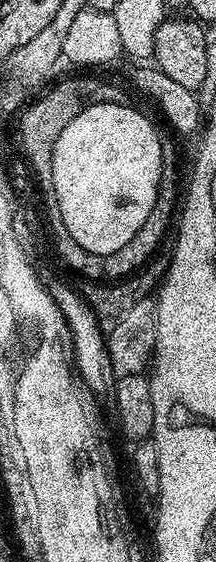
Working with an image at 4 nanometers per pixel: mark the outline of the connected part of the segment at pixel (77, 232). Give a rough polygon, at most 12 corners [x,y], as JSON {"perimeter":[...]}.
{"perimeter":[[84,107],[51,157],[67,233],[102,257],[157,200],[161,135]]}

